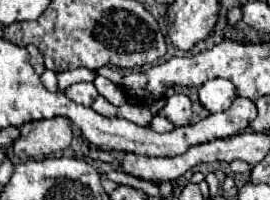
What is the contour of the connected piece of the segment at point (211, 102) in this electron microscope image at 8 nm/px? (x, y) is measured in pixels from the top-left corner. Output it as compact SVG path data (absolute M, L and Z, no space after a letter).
M214 78L214 80L210 80L210 82L206 82L206 84L200 86L198 98L200 98L200 104L202 104L210 114L224 112L224 110L228 110L230 104L234 102L234 98L236 98L236 88L232 86L230 80Z

